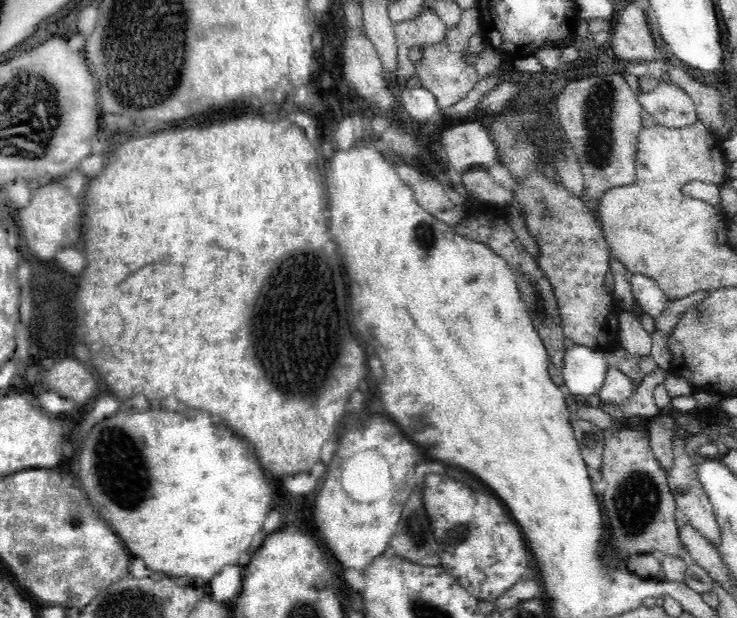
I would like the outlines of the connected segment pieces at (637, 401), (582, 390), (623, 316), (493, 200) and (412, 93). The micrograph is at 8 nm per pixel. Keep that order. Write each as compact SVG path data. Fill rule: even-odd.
M658 366L646 374L642 386L636 388L636 394L622 406L612 406L608 402L602 400L602 410L608 412L612 418L622 420L622 418L654 418L662 412L662 408L658 408L658 404L654 402L652 390L662 384L666 380L666 372L662 372Z
M572 346L564 356L564 384L568 394L576 400L600 396L608 368L612 366L608 366L602 352L588 346Z
M620 310L618 320L620 320L618 338L620 338L622 348L626 348L636 358L638 356L650 356L652 338L644 330L644 326L640 324L640 320L632 312L624 312L624 310Z
M470 170L462 174L462 184L466 192L472 196L472 200L480 204L492 204L492 206L514 204L514 192L510 192L500 184L494 184L486 170Z
M404 88L402 102L404 102L404 112L418 124L432 122L440 114L436 96L426 88Z

